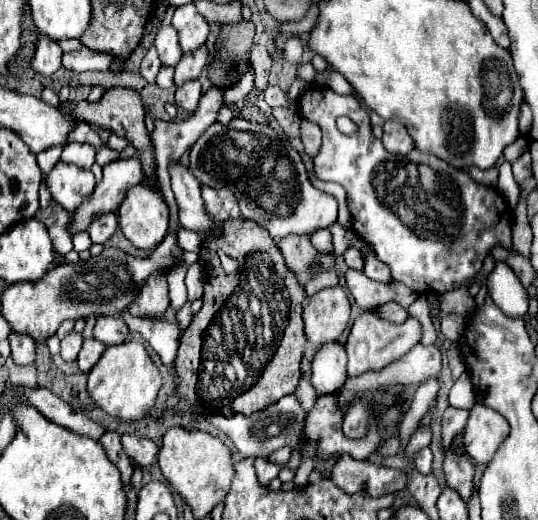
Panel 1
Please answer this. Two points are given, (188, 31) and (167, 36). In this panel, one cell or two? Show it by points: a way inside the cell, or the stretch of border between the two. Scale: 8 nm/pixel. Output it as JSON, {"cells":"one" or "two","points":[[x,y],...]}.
{"cells":"two","points":[[170,25],[173,25],[175,27],[175,30],[177,30],[179,35],[180,47],[183,49],[184,53]]}

